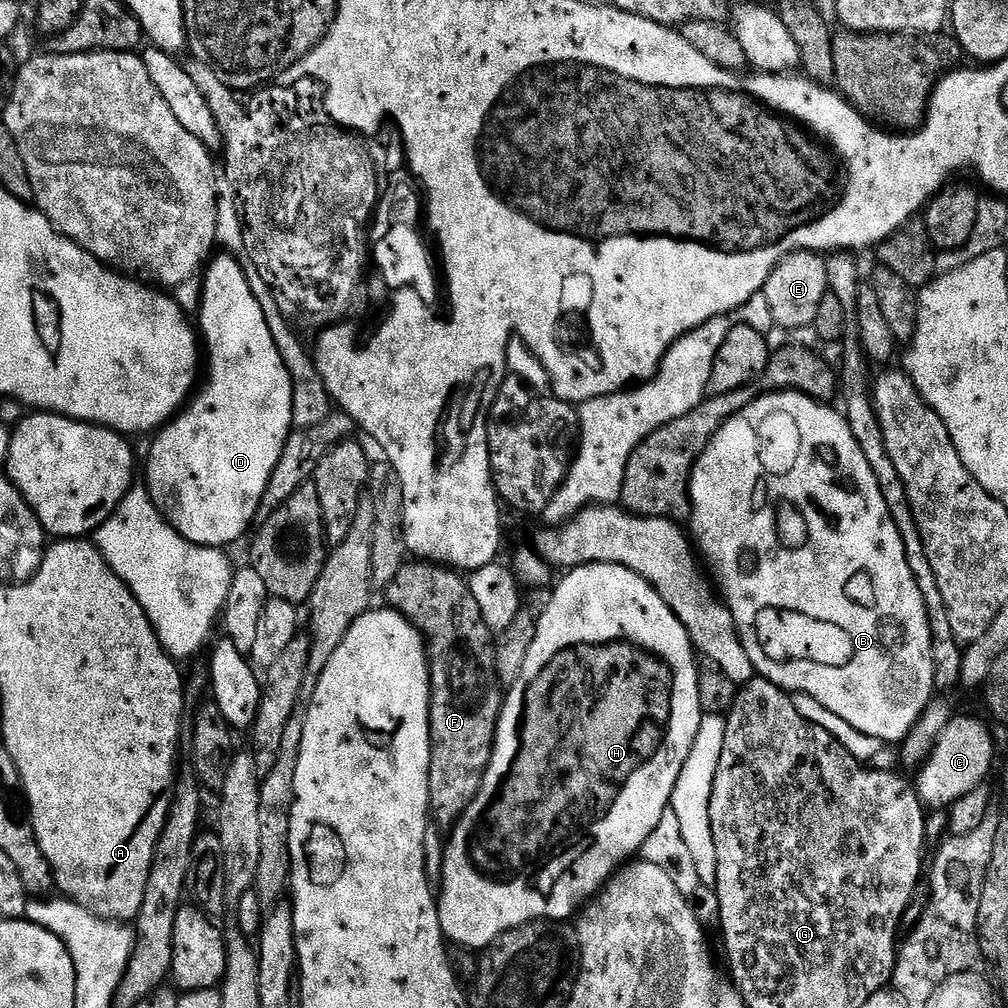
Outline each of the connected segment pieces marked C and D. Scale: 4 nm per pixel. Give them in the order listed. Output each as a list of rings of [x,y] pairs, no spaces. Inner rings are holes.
[[[953,715],[952,720],[941,732],[932,752],[919,769],[920,777],[914,780],[917,796],[929,809],[947,809],[962,794],[981,787],[996,760],[996,744],[992,732],[980,720],[972,716]]]
[[[220,254],[207,265],[203,273],[204,293],[200,299],[198,313],[198,332],[202,337],[202,348],[206,353],[206,372],[208,381],[189,399],[183,409],[176,413],[163,428],[151,437],[152,449],[148,452],[148,480],[146,487],[156,509],[168,519],[168,523],[182,534],[192,544],[199,544],[206,548],[223,549],[224,544],[232,544],[248,527],[253,527],[256,511],[262,502],[262,494],[266,494],[270,474],[274,474],[274,466],[278,466],[278,458],[282,454],[284,444],[288,441],[288,433],[292,426],[292,383],[290,374],[286,370],[286,362],[282,362],[282,354],[278,354],[278,346],[274,342],[274,334],[270,334],[270,326],[266,326],[266,314],[262,314],[262,306],[258,306],[258,298],[254,298],[254,290],[250,290],[250,282],[244,273],[244,264],[235,255]]]

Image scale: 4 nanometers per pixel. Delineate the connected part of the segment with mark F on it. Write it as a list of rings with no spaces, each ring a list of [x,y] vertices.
[[[406,562],[398,570],[398,578],[386,589],[387,607],[401,612],[420,633],[428,650],[428,669],[432,683],[430,698],[430,816],[450,830],[476,798],[482,778],[492,757],[500,707],[504,705],[505,689],[496,673],[496,646],[493,632],[487,628],[477,599],[471,593],[467,579],[459,571],[431,562]]]

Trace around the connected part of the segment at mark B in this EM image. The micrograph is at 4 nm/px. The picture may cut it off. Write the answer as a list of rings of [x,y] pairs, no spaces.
[[[769,392],[757,395],[750,406],[731,416],[720,427],[718,434],[714,434],[706,450],[696,457],[696,464],[692,467],[690,536],[695,547],[702,553],[706,568],[708,563],[707,571],[714,577],[719,595],[728,605],[755,675],[776,684],[789,694],[804,692],[807,696],[812,696],[822,702],[826,710],[831,710],[833,714],[838,714],[838,718],[850,722],[854,730],[870,738],[883,740],[885,745],[896,746],[911,734],[912,727],[922,718],[937,691],[932,631],[922,590],[918,590],[918,582],[914,582],[914,574],[910,574],[906,550],[902,546],[898,526],[888,513],[882,490],[878,490],[878,478],[874,478],[874,470],[870,470],[870,462],[866,462],[862,446],[858,446],[847,416],[843,411],[836,409],[835,412],[832,407],[831,403],[816,400],[804,392]]]

